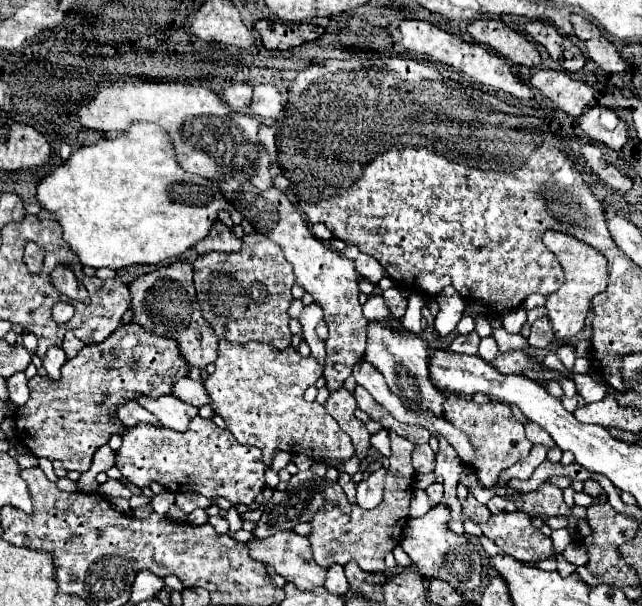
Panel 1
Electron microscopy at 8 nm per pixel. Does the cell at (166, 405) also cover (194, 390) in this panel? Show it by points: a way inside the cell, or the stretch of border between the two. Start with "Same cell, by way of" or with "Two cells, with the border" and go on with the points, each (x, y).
Two cells, with the border (172, 395), (198, 409)

